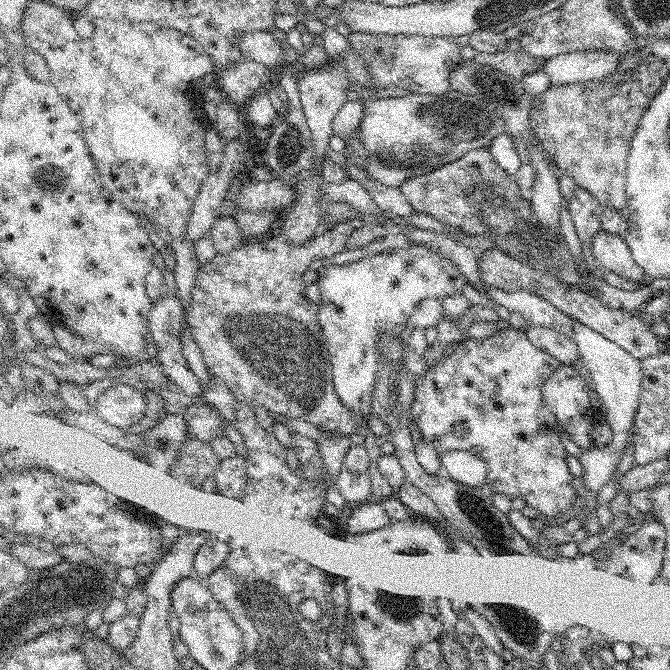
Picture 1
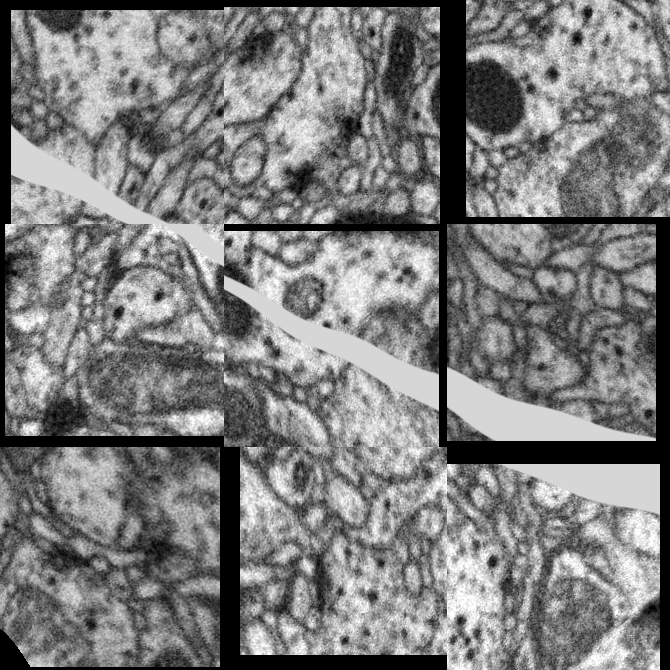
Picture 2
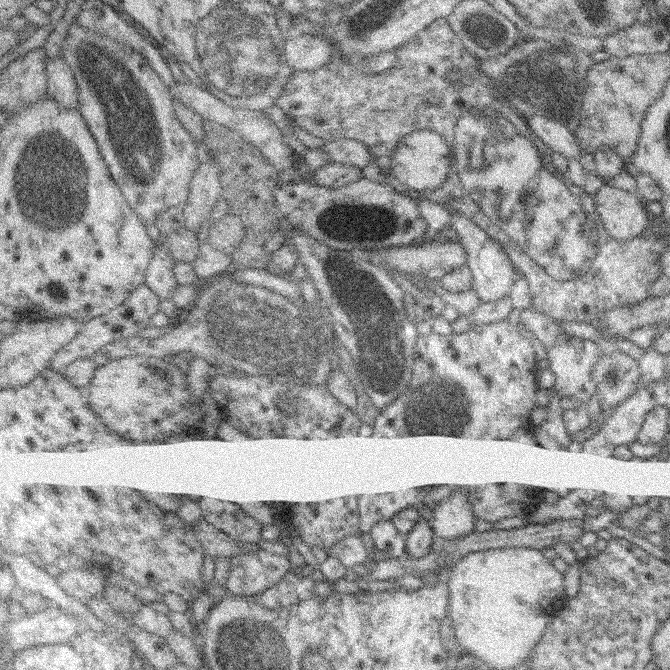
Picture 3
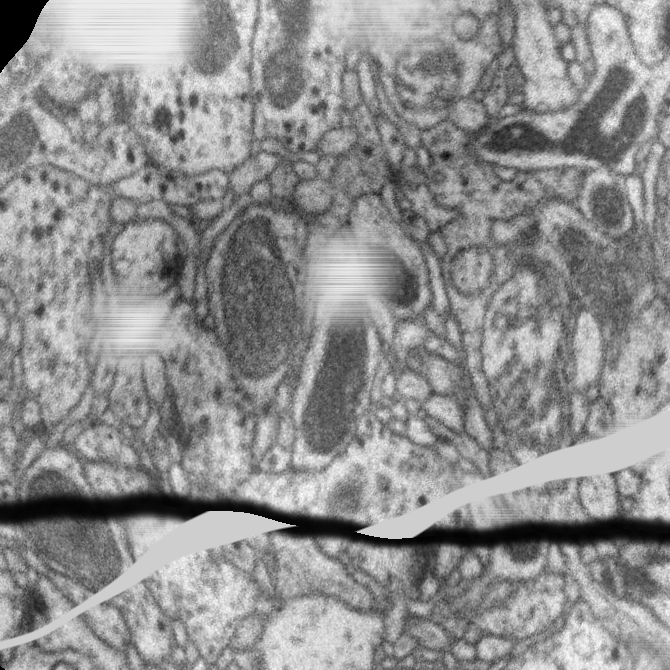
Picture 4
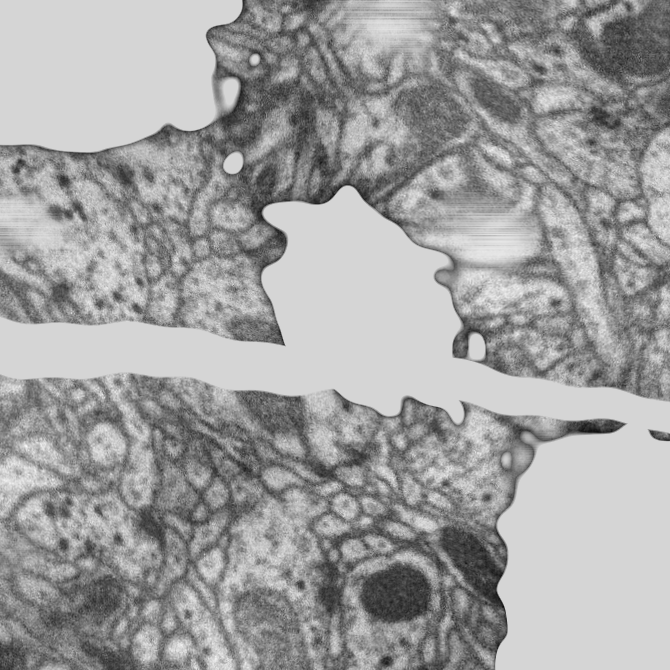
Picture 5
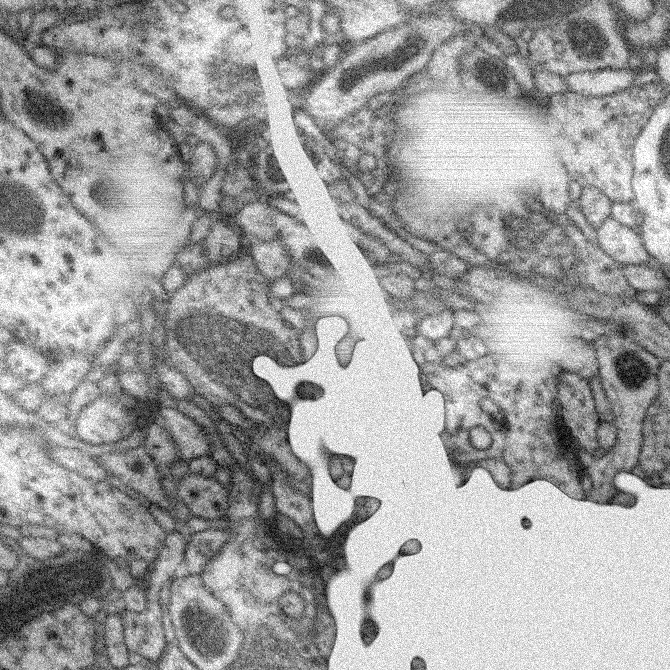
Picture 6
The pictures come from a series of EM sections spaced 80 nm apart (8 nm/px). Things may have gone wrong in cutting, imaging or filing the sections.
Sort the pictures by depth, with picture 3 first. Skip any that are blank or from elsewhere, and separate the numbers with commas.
3, 4, 6, 1, 5, 2

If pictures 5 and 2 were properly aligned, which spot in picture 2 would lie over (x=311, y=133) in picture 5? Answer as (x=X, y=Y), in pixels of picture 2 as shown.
(x=201, y=483)

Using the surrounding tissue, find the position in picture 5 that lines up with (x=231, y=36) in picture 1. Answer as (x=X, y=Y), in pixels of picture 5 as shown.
(x=226, y=54)

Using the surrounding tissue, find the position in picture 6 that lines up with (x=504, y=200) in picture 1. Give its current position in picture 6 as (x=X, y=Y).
(x=505, y=214)

